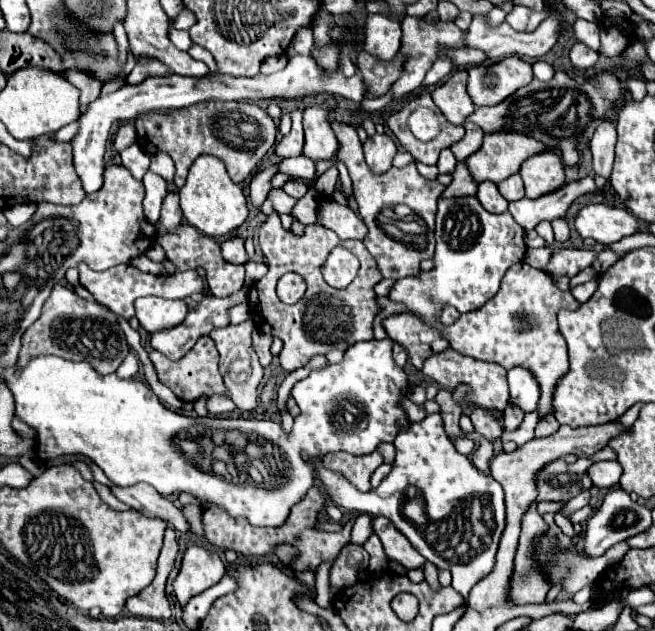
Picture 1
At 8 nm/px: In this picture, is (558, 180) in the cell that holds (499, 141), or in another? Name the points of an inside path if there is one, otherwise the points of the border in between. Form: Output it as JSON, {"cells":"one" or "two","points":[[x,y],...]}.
{"cells":"two","points":[[519,173],[521,166],[525,163],[525,160],[528,160],[529,158],[536,156],[537,154],[545,153],[547,150],[553,150]]}

